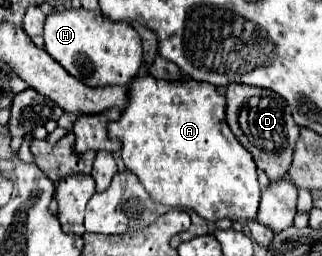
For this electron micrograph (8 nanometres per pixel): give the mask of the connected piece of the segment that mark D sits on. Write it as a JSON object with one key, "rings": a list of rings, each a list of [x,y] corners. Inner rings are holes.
{"rings":[[[229,84],[225,96],[227,96],[227,124],[237,136],[237,140],[253,154],[257,168],[265,170],[269,180],[285,176],[291,166],[293,146],[299,138],[299,126],[295,124],[285,98],[281,98],[273,90],[247,84]]]}

